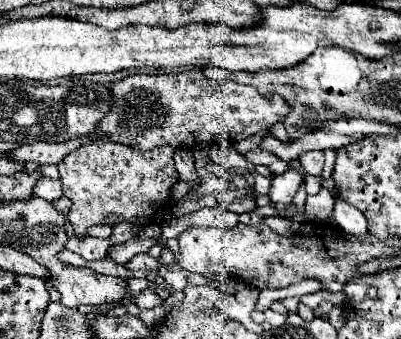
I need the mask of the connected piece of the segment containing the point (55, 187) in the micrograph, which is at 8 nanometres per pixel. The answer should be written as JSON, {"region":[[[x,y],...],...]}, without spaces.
{"region":[[[42,177],[36,185],[34,185],[34,193],[42,199],[48,201],[56,201],[62,197],[62,183],[58,179],[50,179],[50,177]]]}

